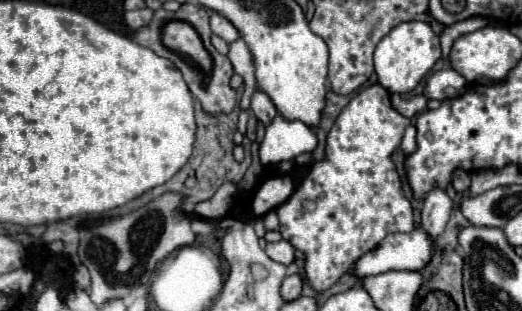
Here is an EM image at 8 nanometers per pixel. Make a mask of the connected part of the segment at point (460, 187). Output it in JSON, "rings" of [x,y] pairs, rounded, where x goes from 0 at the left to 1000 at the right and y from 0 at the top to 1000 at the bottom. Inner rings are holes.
{"rings":[[[874,547],[870,572],[866,572],[866,598],[874,617],[889,624],[900,605],[900,559],[893,547]]]}

